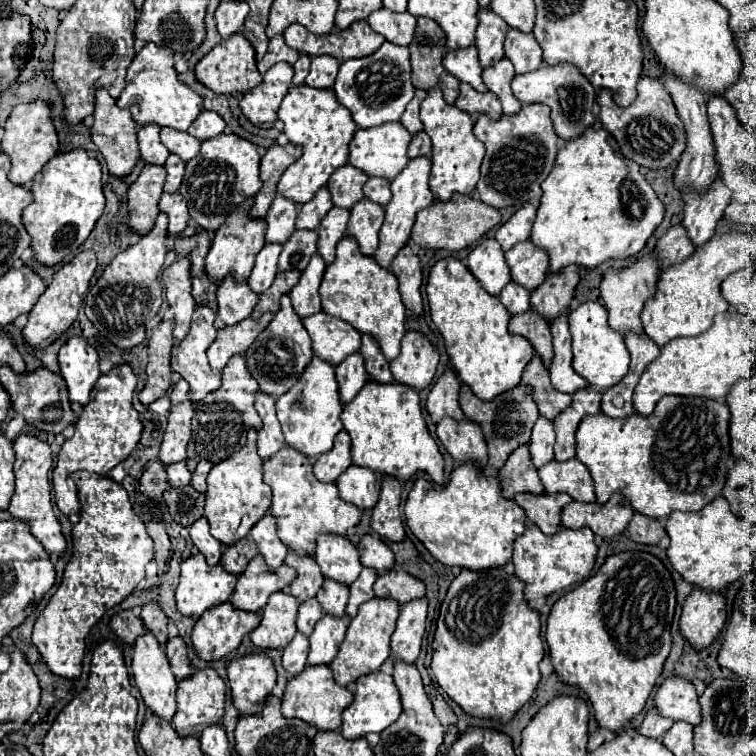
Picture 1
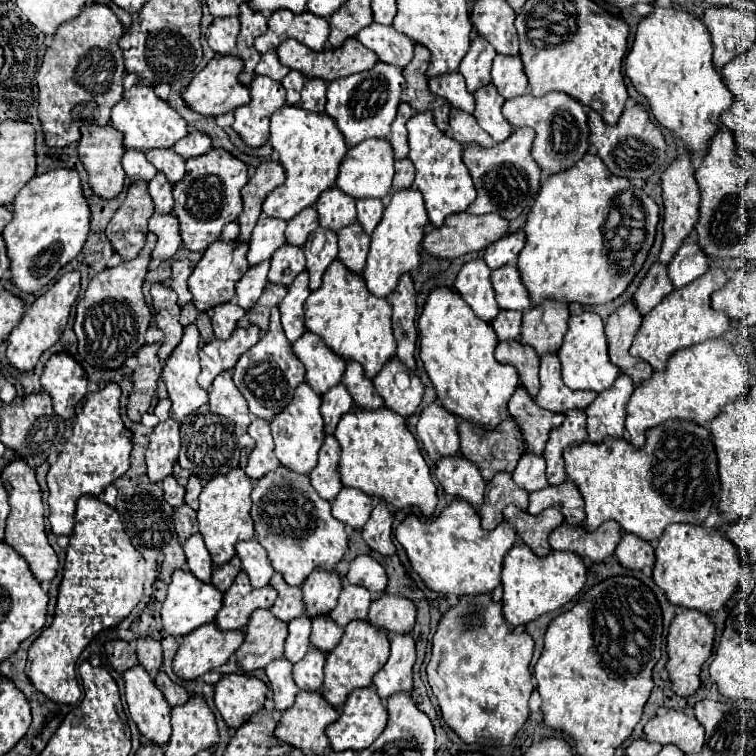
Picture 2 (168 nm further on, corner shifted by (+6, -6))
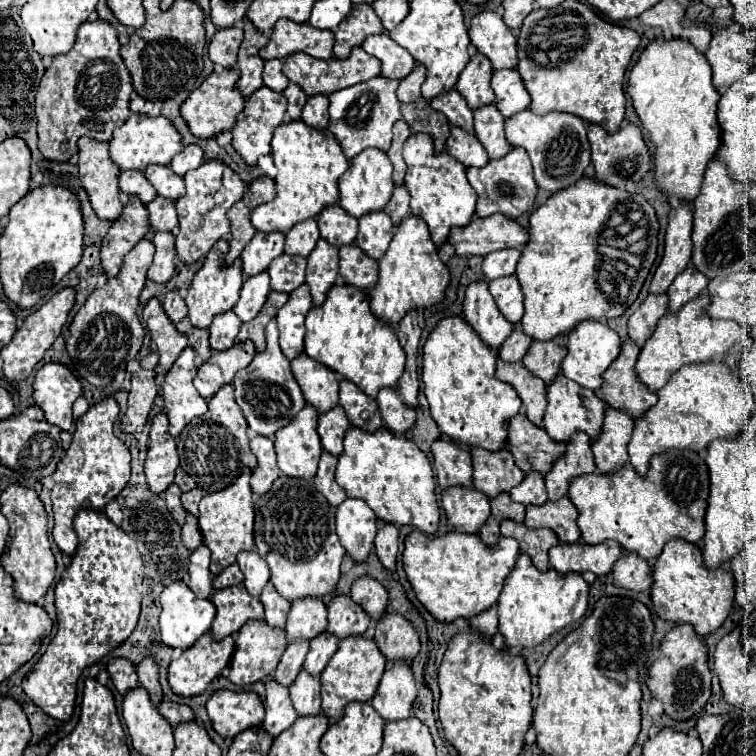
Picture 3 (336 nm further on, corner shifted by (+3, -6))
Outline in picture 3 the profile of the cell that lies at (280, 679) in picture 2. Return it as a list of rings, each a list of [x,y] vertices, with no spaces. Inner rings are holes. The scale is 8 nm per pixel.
[[[270,677],[266,681],[264,707],[266,707],[266,717],[262,721],[262,727],[274,737],[280,735],[284,729],[288,729],[298,717],[292,701],[290,701],[288,687],[276,683],[274,677]]]

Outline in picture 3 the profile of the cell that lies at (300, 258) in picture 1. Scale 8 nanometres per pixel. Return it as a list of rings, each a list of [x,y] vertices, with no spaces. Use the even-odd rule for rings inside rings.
[[[282,253],[280,257],[276,257],[270,263],[268,275],[270,275],[270,287],[274,291],[292,293],[296,287],[300,287],[304,283],[306,259]]]

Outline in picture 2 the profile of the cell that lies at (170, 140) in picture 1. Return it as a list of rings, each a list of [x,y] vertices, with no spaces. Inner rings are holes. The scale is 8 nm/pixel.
[[[151,149],[147,153],[147,161],[153,163],[157,171],[165,173],[171,185],[181,181],[181,177],[185,175],[185,161],[173,149]]]

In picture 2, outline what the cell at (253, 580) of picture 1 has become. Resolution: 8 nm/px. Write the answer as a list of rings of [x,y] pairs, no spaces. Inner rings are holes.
[[[241,571],[233,585],[223,593],[223,607],[215,617],[215,625],[221,631],[243,629],[255,609],[269,609],[277,597],[277,591],[267,587],[253,589],[245,571]]]

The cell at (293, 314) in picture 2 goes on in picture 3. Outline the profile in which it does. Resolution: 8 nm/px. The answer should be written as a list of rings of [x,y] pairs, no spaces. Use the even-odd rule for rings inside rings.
[[[300,285],[288,297],[288,303],[278,311],[276,321],[280,329],[280,347],[288,359],[294,359],[304,349],[304,317],[312,307],[312,297],[308,285]]]

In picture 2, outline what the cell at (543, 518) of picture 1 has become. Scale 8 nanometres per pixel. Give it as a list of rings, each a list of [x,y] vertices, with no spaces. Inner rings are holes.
[[[515,505],[505,507],[503,513],[505,521],[511,523],[517,531],[517,535],[533,549],[533,553],[539,557],[545,557],[551,553],[551,547],[547,543],[547,537],[553,529],[557,529],[563,523],[563,515],[557,507],[545,509],[541,515],[529,515],[525,511],[519,511]]]

